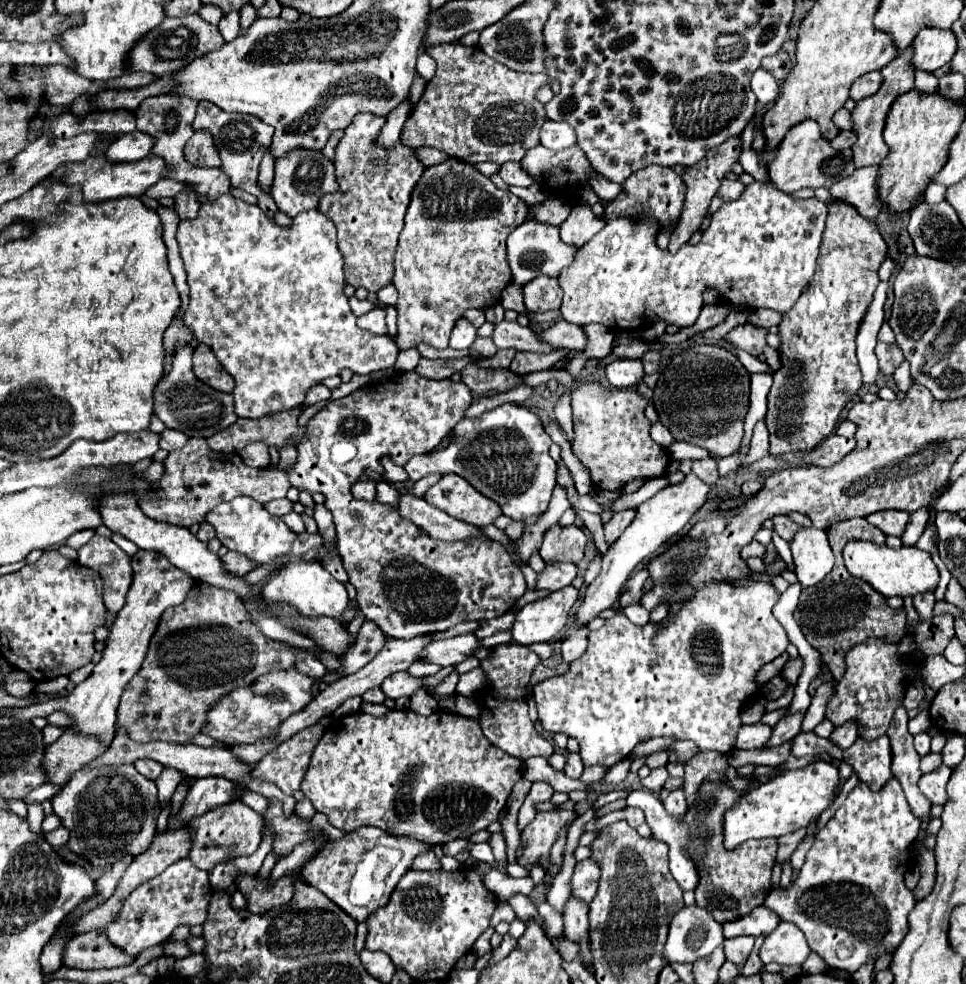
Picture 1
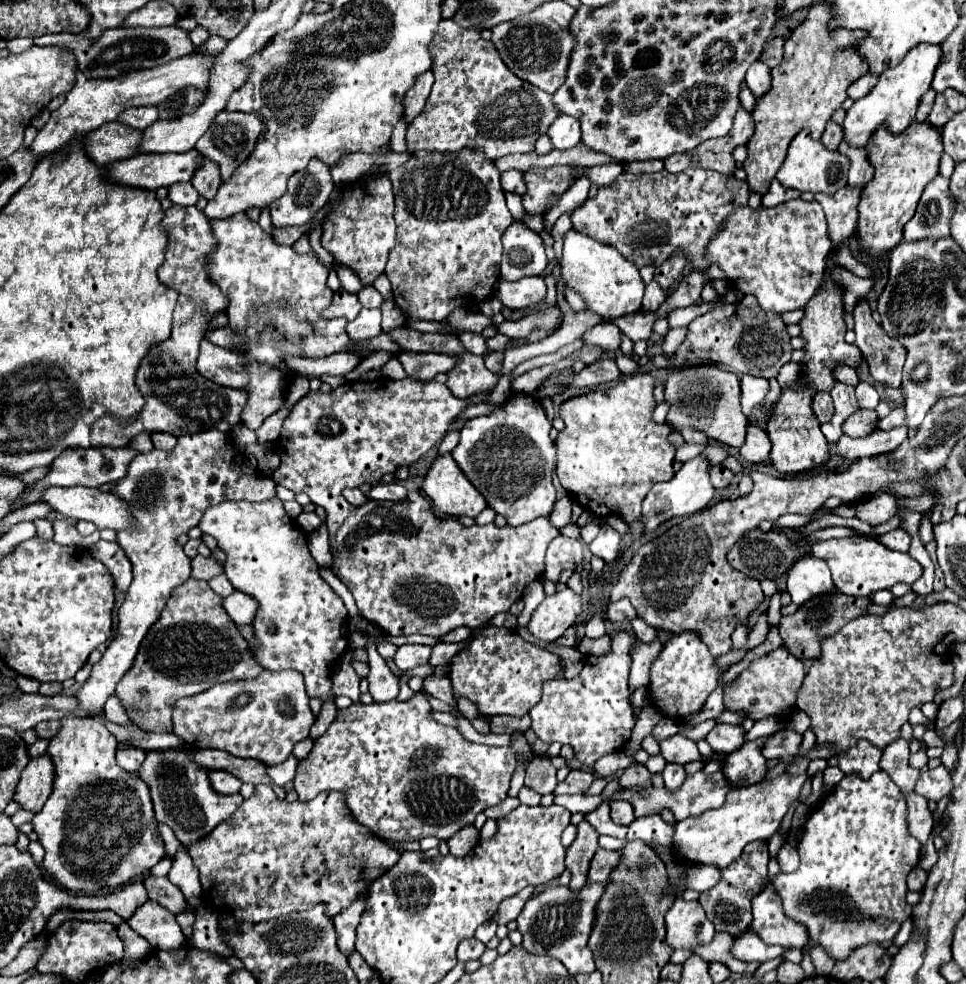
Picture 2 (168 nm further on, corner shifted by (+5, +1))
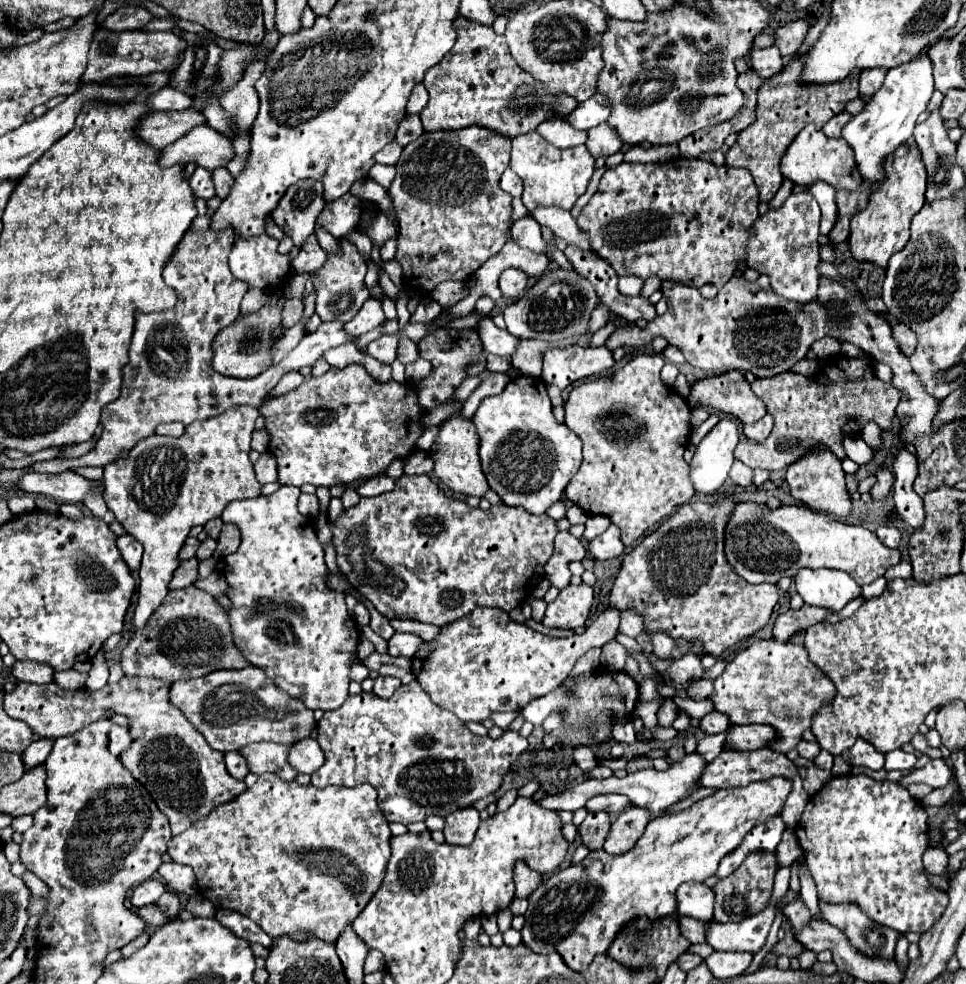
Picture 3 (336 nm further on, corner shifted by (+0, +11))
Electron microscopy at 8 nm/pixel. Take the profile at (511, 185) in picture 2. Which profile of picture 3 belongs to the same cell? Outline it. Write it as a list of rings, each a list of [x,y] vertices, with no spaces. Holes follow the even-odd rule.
[[[507,169],[507,171],[503,173],[503,177],[501,177],[501,189],[519,199],[519,197],[521,197],[521,191],[523,191],[521,177],[517,177],[517,173],[513,173],[511,169]]]

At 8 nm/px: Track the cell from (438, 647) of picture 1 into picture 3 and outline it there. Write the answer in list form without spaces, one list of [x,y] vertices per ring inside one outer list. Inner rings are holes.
[[[395,633],[391,639],[389,639],[389,655],[397,657],[397,655],[403,655],[403,657],[413,657],[423,645],[423,639],[413,635],[413,633]]]

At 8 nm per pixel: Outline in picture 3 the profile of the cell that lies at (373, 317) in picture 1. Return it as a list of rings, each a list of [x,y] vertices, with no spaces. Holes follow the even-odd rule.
[[[371,297],[365,301],[361,311],[349,323],[345,323],[345,329],[349,329],[349,333],[353,333],[353,335],[363,335],[363,333],[375,329],[377,325],[381,325],[383,321],[385,321],[385,315],[383,315],[381,303]]]

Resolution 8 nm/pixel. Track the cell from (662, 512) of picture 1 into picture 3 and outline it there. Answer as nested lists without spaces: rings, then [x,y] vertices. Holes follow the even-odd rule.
[[[723,419],[697,445],[695,455],[689,463],[689,479],[697,495],[711,495],[725,483],[727,473],[735,461],[733,449],[737,441],[737,425],[729,419]]]

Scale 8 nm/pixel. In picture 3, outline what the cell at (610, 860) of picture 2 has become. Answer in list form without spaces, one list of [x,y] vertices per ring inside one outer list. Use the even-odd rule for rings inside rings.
[[[629,807],[625,813],[617,815],[615,821],[611,823],[611,831],[605,839],[603,849],[611,855],[623,855],[623,853],[631,851],[635,847],[637,839],[641,837],[641,833],[645,831],[649,819],[651,819],[651,815],[647,813],[647,809]]]

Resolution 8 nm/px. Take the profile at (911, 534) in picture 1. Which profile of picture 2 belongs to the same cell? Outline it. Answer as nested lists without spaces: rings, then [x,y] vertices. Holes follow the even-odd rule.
[[[894,529],[894,531],[886,533],[886,535],[882,535],[878,541],[884,547],[888,547],[892,551],[902,551],[902,553],[906,553],[908,547],[910,547],[910,535],[906,531],[902,531],[902,529]]]

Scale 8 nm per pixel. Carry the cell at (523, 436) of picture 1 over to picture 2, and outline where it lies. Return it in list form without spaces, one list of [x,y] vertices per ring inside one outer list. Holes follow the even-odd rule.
[[[510,395],[492,413],[470,419],[460,431],[460,443],[452,451],[452,457],[472,481],[472,485],[484,495],[488,505],[506,517],[510,525],[522,525],[536,517],[546,517],[556,503],[556,489],[552,485],[552,473],[556,469],[556,443],[550,439],[552,423],[548,421],[540,401],[532,395]],[[524,477],[532,477],[532,487],[520,495],[512,491]]]

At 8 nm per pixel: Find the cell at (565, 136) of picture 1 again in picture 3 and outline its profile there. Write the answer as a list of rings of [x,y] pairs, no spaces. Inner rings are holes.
[[[593,95],[591,99],[583,101],[577,105],[577,109],[573,113],[567,115],[567,123],[573,127],[573,129],[591,129],[599,123],[603,123],[609,115],[609,107],[607,107],[607,101],[605,97],[601,95]]]

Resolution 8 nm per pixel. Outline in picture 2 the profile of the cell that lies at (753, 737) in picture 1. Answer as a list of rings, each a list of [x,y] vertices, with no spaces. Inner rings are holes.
[[[714,725],[714,729],[706,735],[706,741],[716,753],[732,753],[744,741],[744,731],[740,725]]]

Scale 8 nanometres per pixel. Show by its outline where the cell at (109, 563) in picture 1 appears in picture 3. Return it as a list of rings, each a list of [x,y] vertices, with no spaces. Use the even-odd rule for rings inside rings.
[[[121,535],[117,537],[117,549],[121,551],[121,557],[123,561],[129,565],[131,571],[137,571],[139,569],[139,563],[141,563],[141,555],[143,555],[143,547],[137,539],[133,539],[131,535]]]

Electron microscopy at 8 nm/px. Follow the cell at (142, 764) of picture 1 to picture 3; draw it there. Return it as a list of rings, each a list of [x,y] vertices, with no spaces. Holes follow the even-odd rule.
[[[113,725],[111,733],[109,733],[109,751],[115,755],[121,755],[125,749],[129,749],[131,743],[133,743],[133,737],[131,737],[129,729],[121,727],[121,725]]]

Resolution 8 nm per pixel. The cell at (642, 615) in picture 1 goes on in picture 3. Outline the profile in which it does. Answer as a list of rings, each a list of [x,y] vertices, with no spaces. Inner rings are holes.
[[[655,631],[651,633],[651,643],[653,643],[653,653],[657,657],[673,657],[673,647],[675,647],[675,641],[667,635],[667,633],[661,633],[661,631]]]

